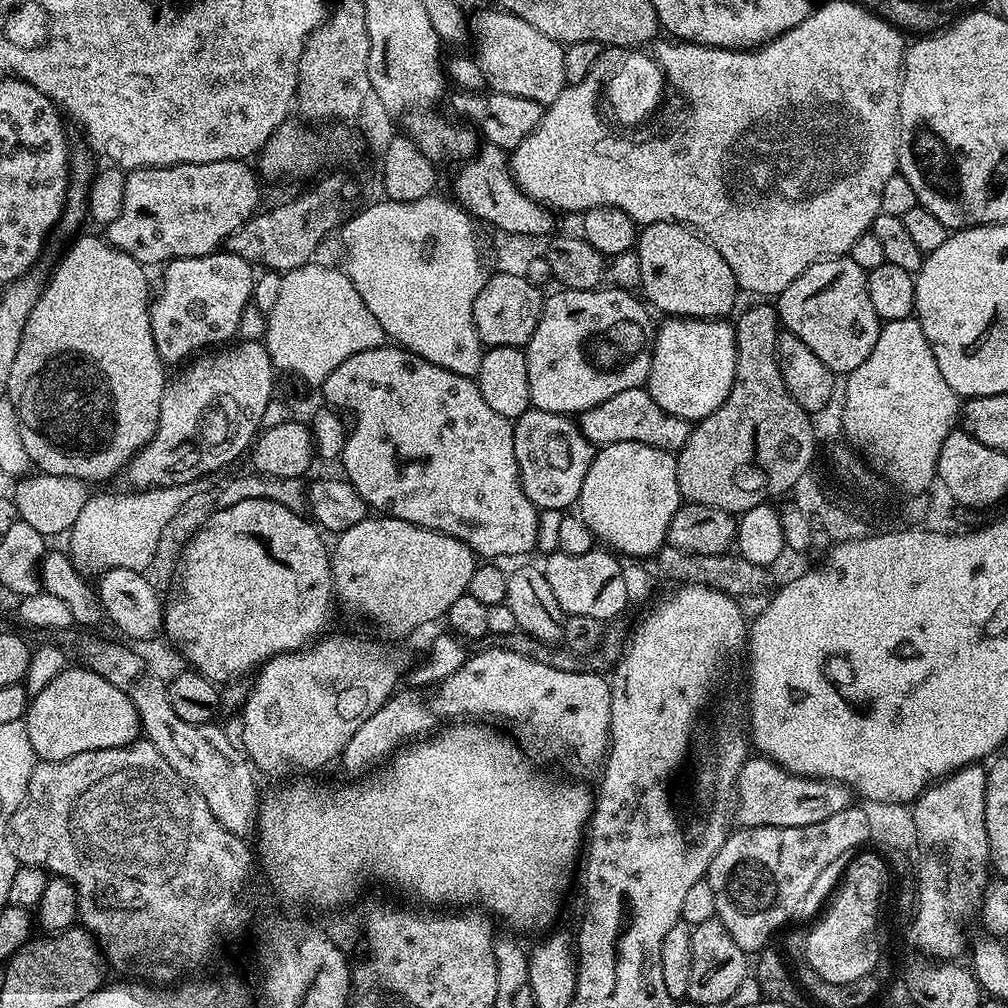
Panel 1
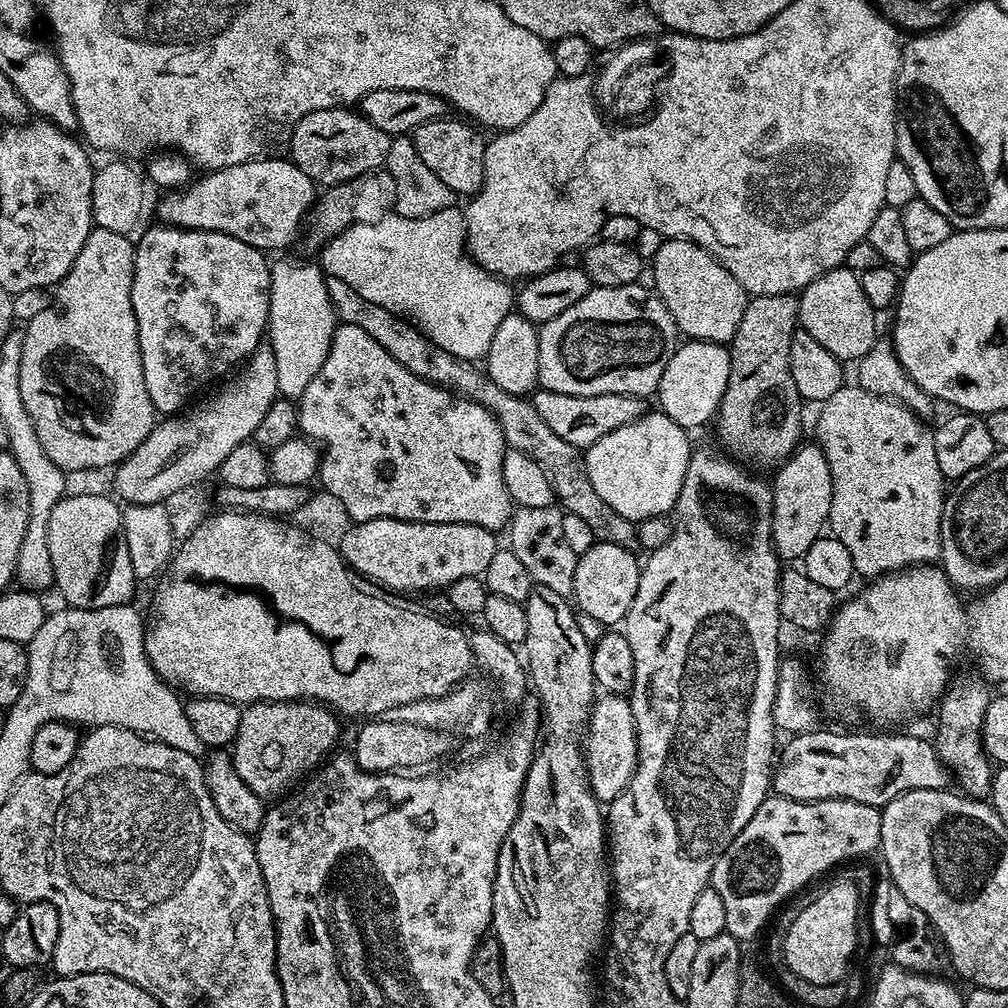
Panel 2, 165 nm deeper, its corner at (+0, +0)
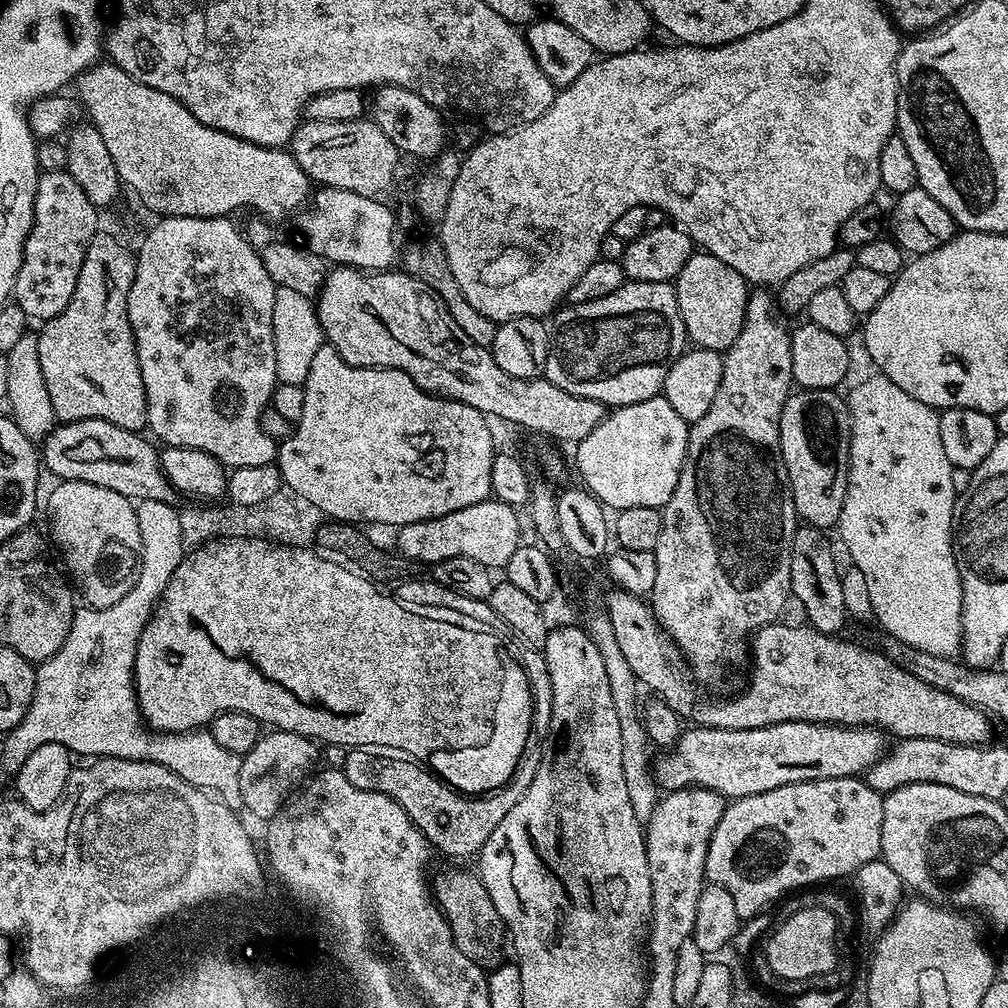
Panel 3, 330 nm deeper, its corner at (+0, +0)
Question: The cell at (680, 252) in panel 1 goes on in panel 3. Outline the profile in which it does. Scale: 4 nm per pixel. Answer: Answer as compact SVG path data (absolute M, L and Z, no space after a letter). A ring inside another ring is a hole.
M696 250L686 262L686 266L682 266L682 270L676 275L674 287L687 339L695 347L709 348L723 354L730 346L734 346L738 334L742 334L742 326L746 319L746 302L750 291L748 281L742 278L742 274L738 274L738 270L726 266L726 262L714 258L709 252Z

